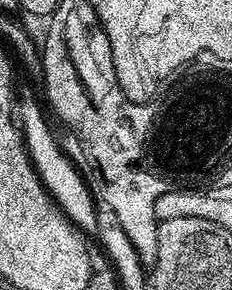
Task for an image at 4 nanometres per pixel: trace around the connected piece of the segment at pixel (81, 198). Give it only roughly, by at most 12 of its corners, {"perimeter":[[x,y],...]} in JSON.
{"perimeter":[[32,96],[19,102],[28,155],[61,212],[95,234],[99,212]]}

